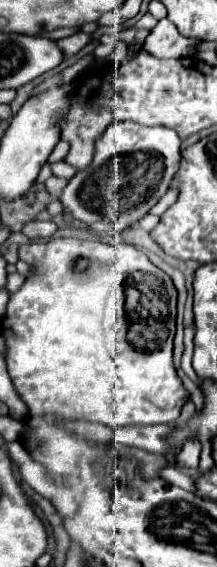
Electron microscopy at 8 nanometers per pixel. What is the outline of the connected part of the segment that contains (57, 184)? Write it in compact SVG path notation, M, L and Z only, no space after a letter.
M49 177L49 179L45 181L45 187L47 187L47 191L49 191L53 197L59 197L61 191L65 189L65 185L67 185L67 181L65 181L65 179L59 179L59 177Z

